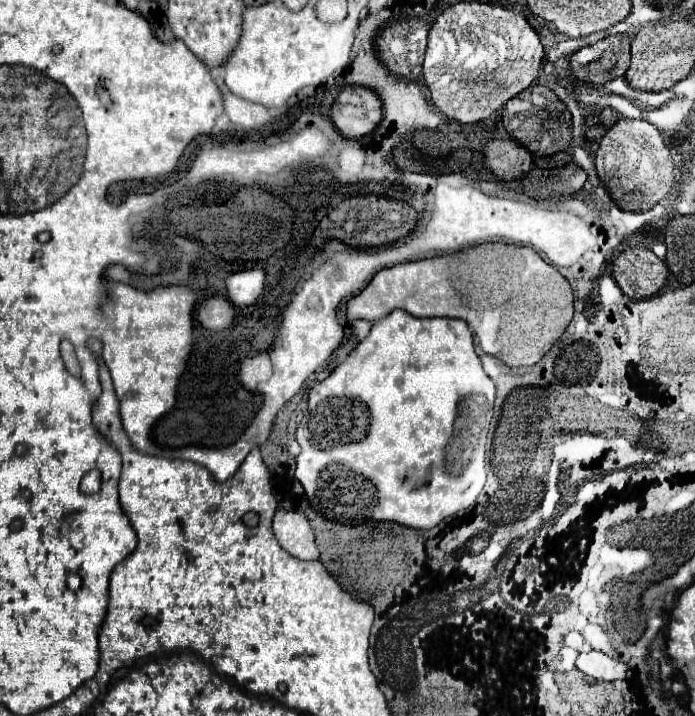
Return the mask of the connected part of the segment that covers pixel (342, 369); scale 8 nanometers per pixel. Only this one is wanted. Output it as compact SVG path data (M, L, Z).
M402 309L392 311L386 319L380 319L372 325L368 337L360 341L354 351L348 355L344 363L340 363L320 385L316 385L310 391L310 405L304 413L304 419L296 431L296 439L302 447L298 455L296 465L296 481L304 487L304 493L312 505L314 511L318 511L324 519L336 521L342 525L356 525L368 519L374 521L390 521L412 529L432 529L442 519L468 509L476 497L480 495L484 481L486 481L486 435L488 425L492 419L492 407L494 407L494 393L496 387L492 379L484 373L482 363L474 351L474 341L468 325L462 319L416 319Z

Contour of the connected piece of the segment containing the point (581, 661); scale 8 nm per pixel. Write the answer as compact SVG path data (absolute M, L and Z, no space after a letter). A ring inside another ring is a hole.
M602 651L582 653L576 661L576 667L588 677L598 681L620 681L620 679L626 679L626 671L628 671L626 663L612 659Z

